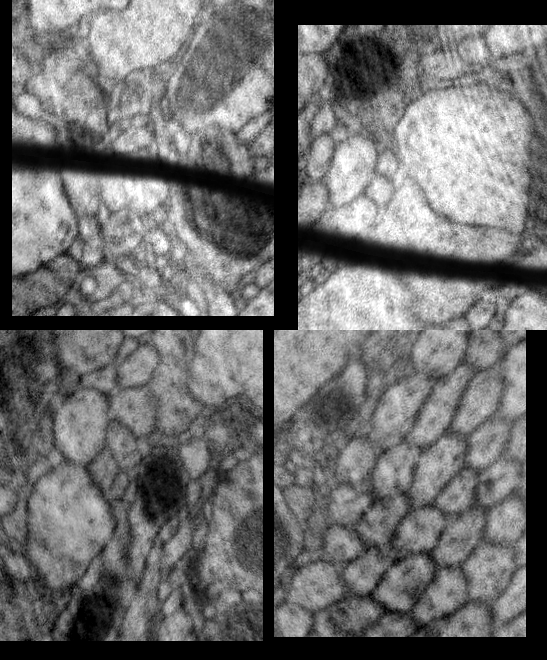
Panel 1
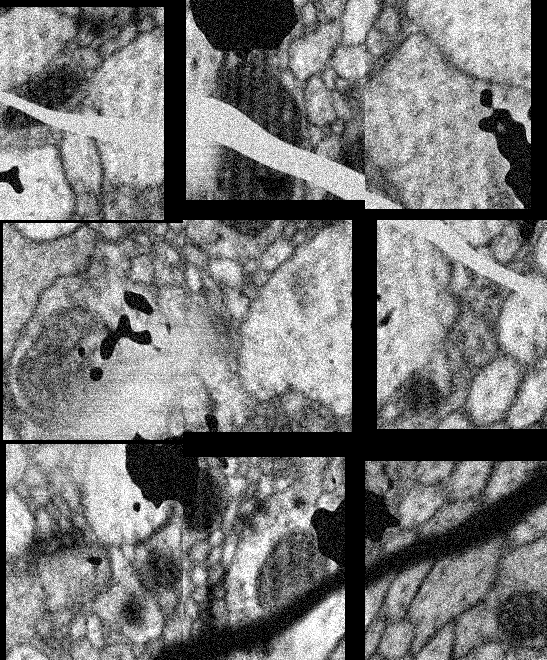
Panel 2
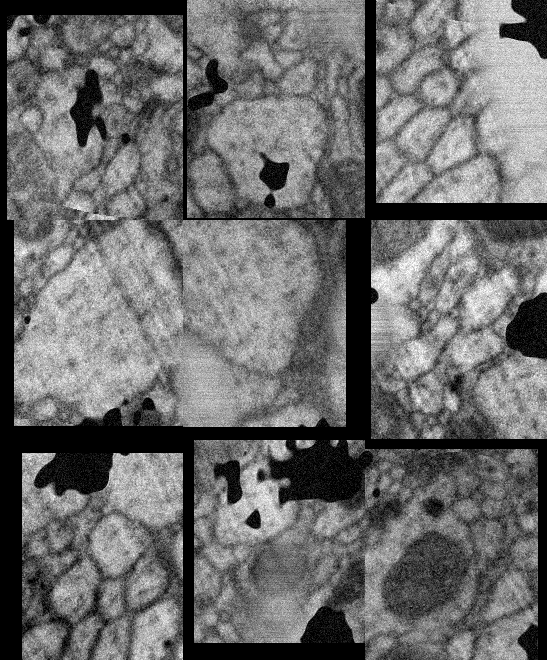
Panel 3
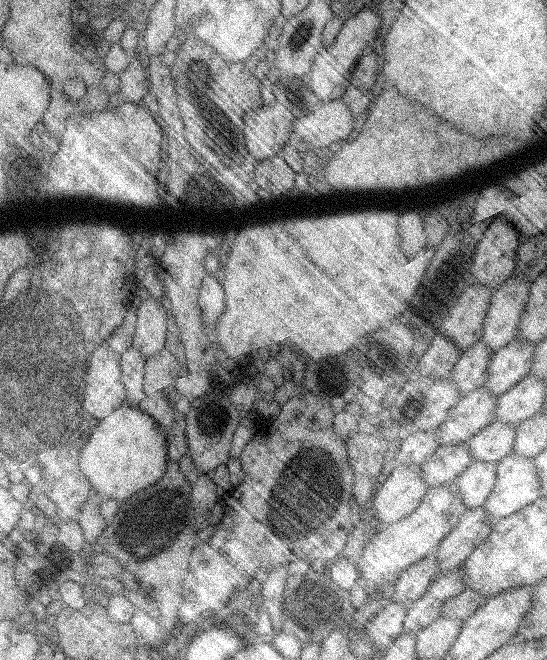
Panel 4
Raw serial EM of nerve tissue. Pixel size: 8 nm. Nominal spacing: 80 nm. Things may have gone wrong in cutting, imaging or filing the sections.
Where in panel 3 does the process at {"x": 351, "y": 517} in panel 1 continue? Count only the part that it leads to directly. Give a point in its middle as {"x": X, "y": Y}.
{"x": 386, "y": 49}

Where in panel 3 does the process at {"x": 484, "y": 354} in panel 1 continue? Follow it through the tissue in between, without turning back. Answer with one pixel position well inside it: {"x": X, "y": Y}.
{"x": 111, "y": 602}

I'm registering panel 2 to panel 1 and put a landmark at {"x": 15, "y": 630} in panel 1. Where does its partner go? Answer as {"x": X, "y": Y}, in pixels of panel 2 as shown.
{"x": 63, "y": 585}

